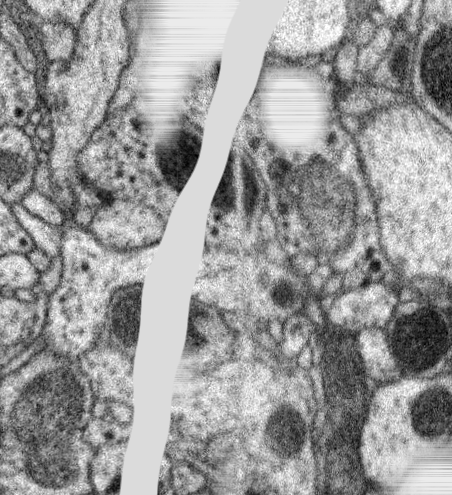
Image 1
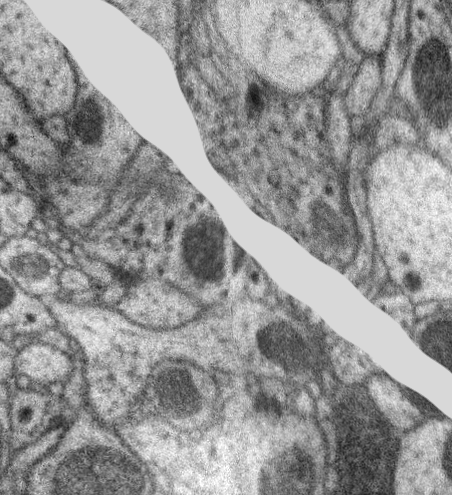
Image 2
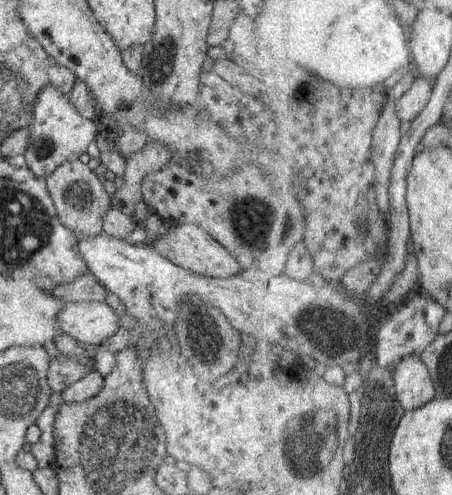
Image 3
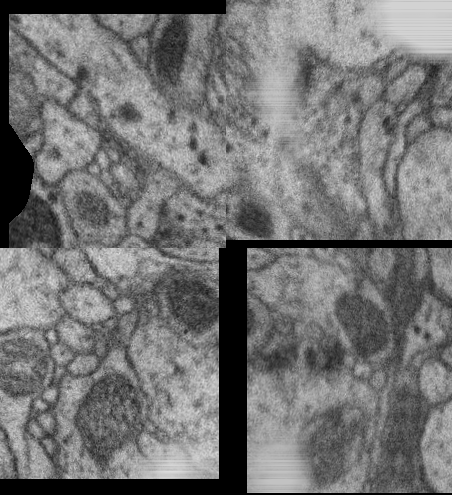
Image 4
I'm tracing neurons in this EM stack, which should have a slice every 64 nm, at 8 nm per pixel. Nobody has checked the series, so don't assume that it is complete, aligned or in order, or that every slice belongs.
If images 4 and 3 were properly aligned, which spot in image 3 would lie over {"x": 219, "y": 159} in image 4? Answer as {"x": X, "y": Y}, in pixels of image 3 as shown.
{"x": 205, "y": 136}

